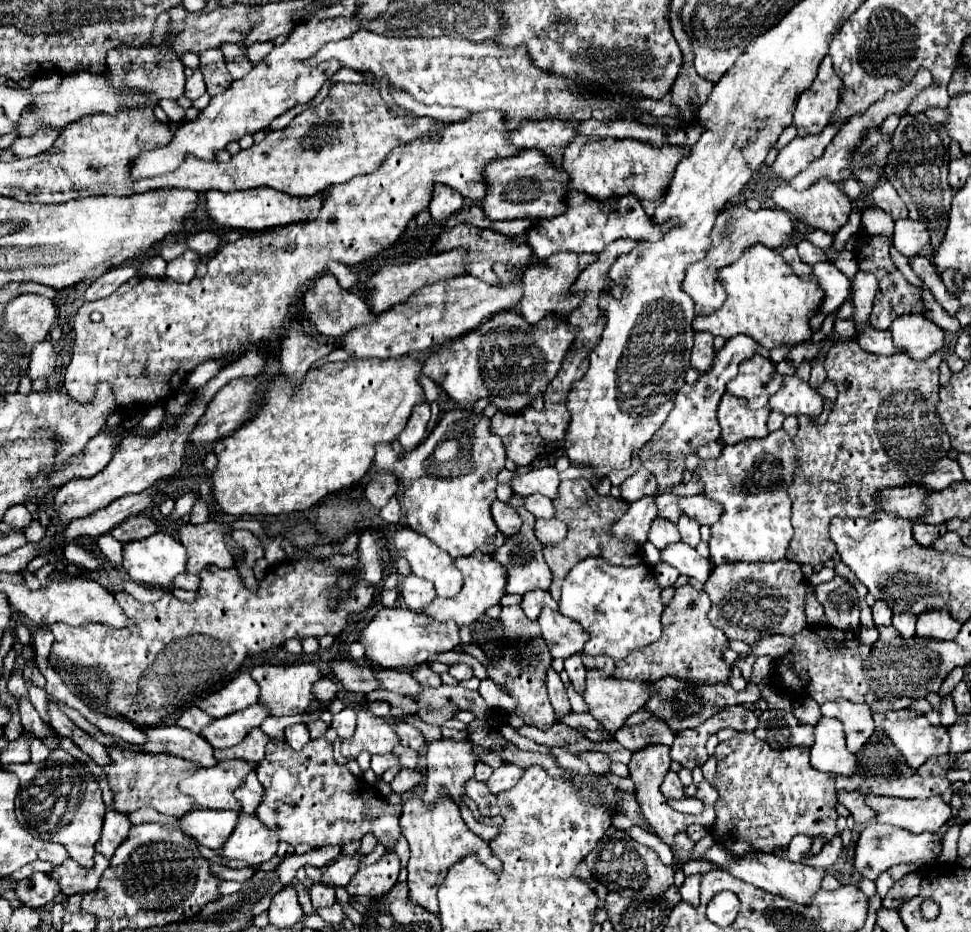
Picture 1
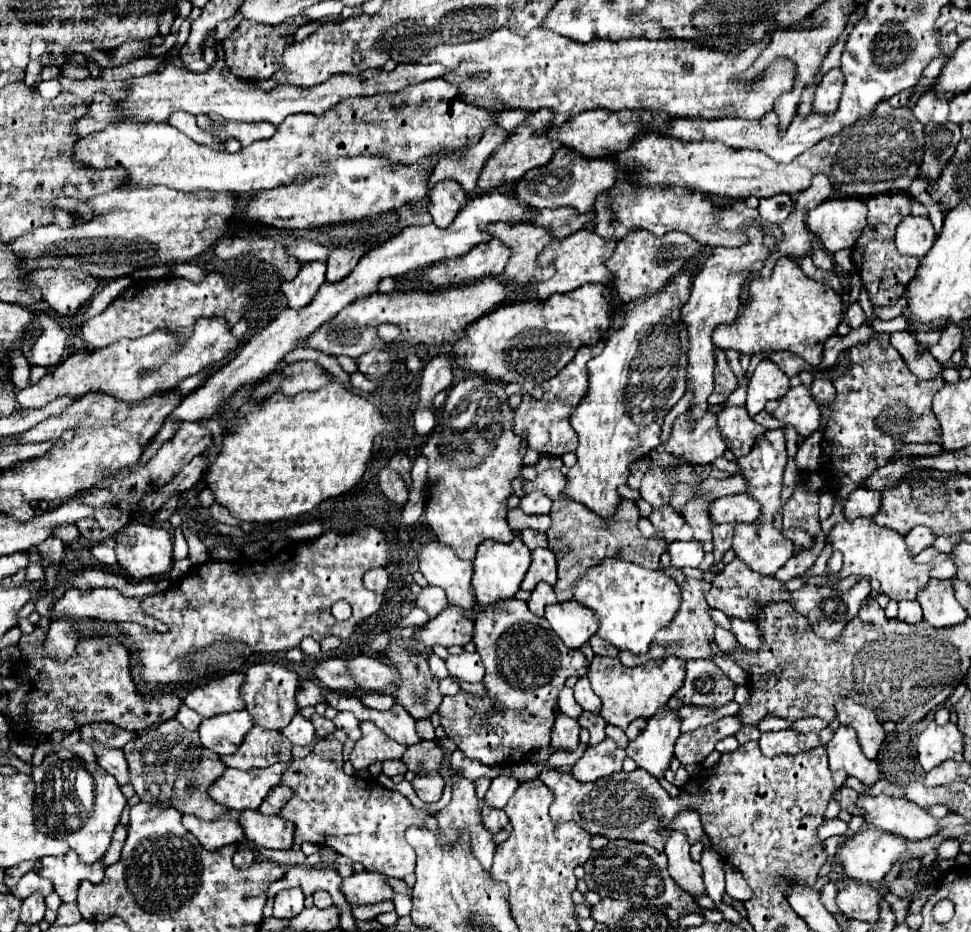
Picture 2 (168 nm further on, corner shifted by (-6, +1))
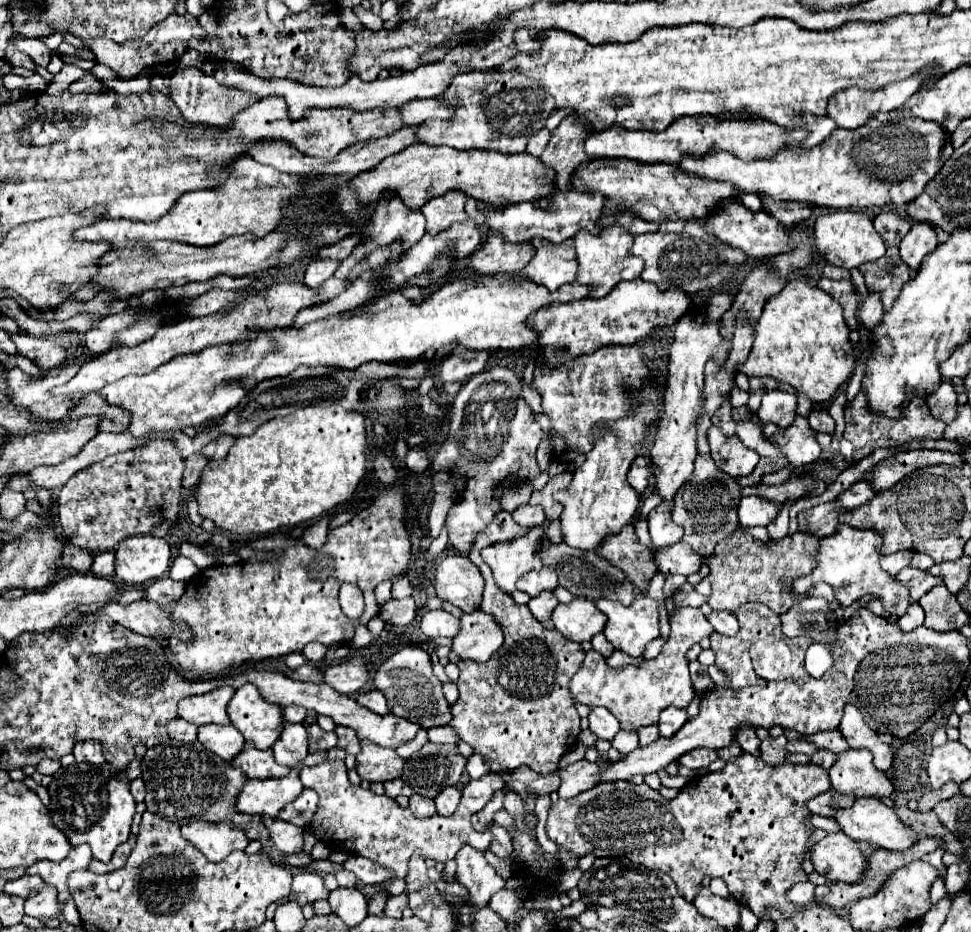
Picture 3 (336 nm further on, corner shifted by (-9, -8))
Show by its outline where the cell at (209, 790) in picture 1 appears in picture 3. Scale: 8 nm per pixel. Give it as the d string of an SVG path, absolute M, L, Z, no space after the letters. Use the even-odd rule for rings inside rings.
M301 765L293 767L289 775L279 779L251 779L239 793L237 809L249 815L277 817L279 811L285 805L293 803L303 791L299 771Z

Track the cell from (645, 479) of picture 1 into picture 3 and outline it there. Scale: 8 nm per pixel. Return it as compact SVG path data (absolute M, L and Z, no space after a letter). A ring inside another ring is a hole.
M637 457L631 463L627 481L635 487L637 493L643 493L647 489L647 485L649 485L649 477L651 477L651 465L649 465L649 461L645 457Z

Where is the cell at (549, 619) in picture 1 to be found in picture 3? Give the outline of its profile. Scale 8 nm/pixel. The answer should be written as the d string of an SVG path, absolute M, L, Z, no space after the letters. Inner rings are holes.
M573 599L571 603L559 603L553 611L555 629L563 633L563 637L583 643L593 635L601 633L607 617L595 607L589 599Z

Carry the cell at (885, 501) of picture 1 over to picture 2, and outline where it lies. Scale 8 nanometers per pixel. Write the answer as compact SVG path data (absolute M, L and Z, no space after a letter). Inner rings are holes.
M860 488L860 490L854 490L848 496L848 500L844 500L844 514L846 514L846 520L856 520L858 516L874 518L880 512L880 506L882 506L880 490Z

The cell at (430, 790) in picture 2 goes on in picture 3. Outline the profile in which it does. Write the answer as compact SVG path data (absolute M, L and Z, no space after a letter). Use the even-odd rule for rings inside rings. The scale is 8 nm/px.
M447 787L443 789L437 797L435 797L435 805L437 805L437 813L439 815L453 815L457 805L459 805L459 799L461 799L461 789L457 787Z

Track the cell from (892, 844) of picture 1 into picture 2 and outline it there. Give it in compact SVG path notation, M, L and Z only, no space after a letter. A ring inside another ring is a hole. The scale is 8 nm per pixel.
M868 828L842 844L840 862L846 876L862 882L880 882L902 858L906 848L906 838Z

